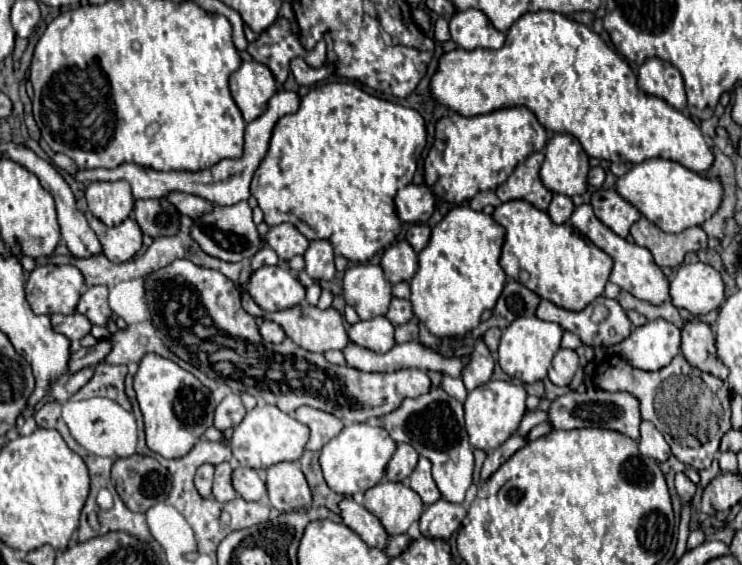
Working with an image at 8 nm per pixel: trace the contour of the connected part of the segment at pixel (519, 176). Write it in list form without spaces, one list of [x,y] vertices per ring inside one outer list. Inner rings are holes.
[[[532,153],[526,161],[522,161],[512,175],[496,189],[496,195],[502,203],[506,201],[514,201],[514,199],[522,199],[532,203],[536,209],[546,211],[550,199],[552,199],[552,191],[548,191],[542,181],[540,181],[540,165],[544,161],[544,153]]]

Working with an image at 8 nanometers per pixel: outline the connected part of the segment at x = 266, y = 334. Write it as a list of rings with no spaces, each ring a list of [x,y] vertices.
[[[264,321],[260,325],[260,335],[268,343],[282,343],[286,339],[286,333],[282,331],[282,327],[276,325],[276,323],[272,323],[272,321]]]

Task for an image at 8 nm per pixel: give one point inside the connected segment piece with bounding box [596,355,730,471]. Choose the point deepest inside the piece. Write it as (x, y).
(692, 409)

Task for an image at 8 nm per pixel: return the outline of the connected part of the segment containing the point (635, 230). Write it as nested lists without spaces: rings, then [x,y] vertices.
[[[640,217],[632,229],[630,229],[636,245],[646,247],[658,267],[678,267],[684,261],[684,255],[688,251],[700,251],[706,249],[706,233],[702,227],[690,227],[682,233],[664,233],[654,223],[650,223],[646,217]]]

